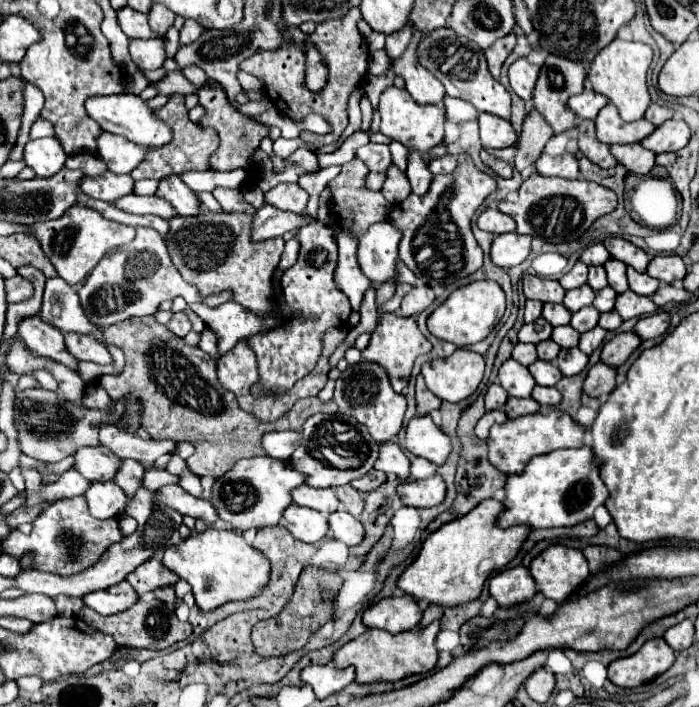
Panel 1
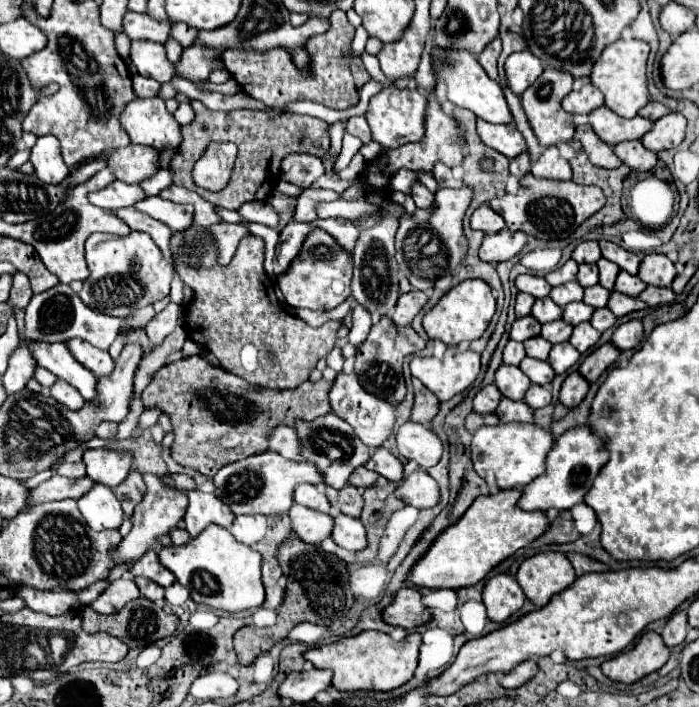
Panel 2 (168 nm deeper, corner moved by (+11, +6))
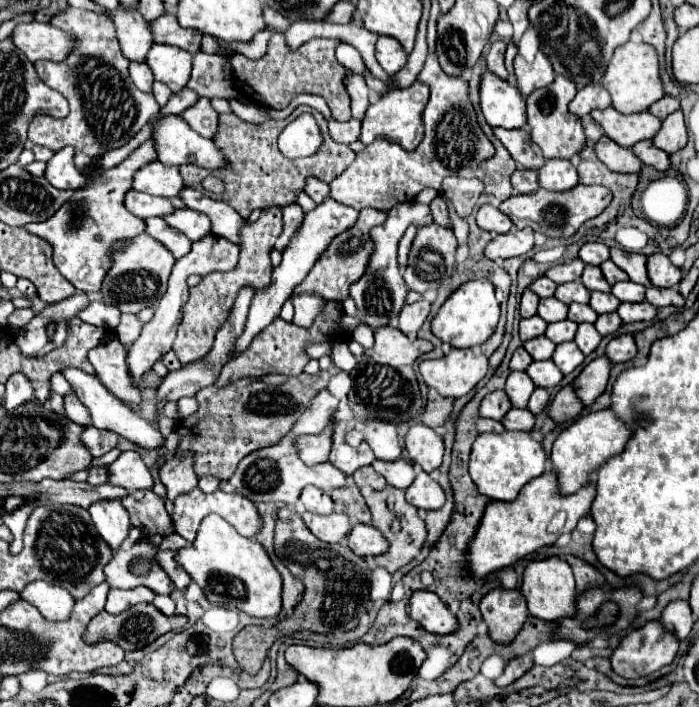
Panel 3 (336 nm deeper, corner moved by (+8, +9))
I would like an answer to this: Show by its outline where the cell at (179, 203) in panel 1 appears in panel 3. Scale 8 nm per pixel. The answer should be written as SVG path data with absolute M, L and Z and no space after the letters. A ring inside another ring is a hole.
M184 188L178 198L192 210L198 210L198 212L204 212L208 218L210 218L210 224L212 224L212 232L216 236L222 236L222 238L228 238L232 242L240 242L238 240L238 230L240 226L244 224L244 220L240 218L240 214L224 204L224 202L218 202L206 194L202 194L200 190L192 190L192 188Z

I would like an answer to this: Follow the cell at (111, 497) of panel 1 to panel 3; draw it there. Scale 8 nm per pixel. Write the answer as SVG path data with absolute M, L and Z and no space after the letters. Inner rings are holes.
M98 500L88 508L100 536L116 550L128 536L130 518L120 500Z

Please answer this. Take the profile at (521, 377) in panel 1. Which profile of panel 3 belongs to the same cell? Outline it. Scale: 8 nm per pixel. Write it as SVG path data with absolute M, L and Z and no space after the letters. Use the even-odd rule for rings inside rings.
M510 372L504 390L506 390L512 406L526 408L528 398L530 398L530 394L534 390L534 382L526 372Z

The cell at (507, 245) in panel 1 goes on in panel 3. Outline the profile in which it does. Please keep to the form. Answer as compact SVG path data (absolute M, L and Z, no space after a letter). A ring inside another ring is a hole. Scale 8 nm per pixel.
M514 228L508 234L494 236L490 240L490 244L486 246L484 254L490 260L496 260L496 258L512 258L512 256L526 254L528 250L532 250L532 246L534 246L534 232L528 230L528 228L524 228L524 230Z

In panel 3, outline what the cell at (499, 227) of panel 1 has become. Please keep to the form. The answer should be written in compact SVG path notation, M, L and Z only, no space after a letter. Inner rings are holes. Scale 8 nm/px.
M488 204L480 206L480 210L476 212L476 224L492 234L506 234L512 230L512 220L506 218L506 214L502 214L498 208Z

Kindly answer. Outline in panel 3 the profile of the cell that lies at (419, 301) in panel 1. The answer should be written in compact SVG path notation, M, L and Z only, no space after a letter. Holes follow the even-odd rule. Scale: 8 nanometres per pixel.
M426 300L406 304L400 310L400 330L408 336L414 336L420 330L420 326L428 314L430 314L430 302L426 302Z

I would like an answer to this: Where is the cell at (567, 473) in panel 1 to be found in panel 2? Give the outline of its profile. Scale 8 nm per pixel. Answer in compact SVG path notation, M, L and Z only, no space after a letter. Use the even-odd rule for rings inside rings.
M589 425L565 431L561 437L557 437L553 449L547 455L545 473L523 487L519 507L525 511L565 511L583 503L585 493L591 489L599 469L607 463L607 457L609 455L603 441L591 431Z

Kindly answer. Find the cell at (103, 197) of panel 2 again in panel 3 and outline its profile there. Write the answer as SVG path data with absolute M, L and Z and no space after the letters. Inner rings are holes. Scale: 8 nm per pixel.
M128 190L126 198L124 198L124 206L138 218L164 216L164 214L172 212L172 208L174 208L168 198L144 194L144 192L138 192L138 190Z

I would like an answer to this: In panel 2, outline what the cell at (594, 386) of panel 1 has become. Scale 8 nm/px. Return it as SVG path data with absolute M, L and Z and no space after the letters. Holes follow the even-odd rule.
M571 373L571 375L567 375L567 379L565 379L563 385L561 385L559 401L561 401L565 407L573 409L573 407L577 407L577 405L585 399L587 389L589 389L589 383L587 383L579 373Z

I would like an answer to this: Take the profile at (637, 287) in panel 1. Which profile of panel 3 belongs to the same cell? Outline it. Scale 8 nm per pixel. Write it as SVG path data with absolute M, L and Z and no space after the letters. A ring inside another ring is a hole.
M626 280L626 282L616 282L612 286L612 294L620 300L620 302L642 302L644 300L644 292L646 292L646 286L640 286L632 280Z

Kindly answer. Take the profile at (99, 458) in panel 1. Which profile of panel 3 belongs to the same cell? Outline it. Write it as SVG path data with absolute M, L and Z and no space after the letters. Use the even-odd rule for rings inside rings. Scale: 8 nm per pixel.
M136 450L120 452L120 456L108 466L108 482L112 486L122 486L126 490L152 488L154 480L146 464Z

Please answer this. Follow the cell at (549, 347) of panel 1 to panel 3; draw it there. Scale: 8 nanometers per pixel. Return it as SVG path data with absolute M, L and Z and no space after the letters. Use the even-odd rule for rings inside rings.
M538 336L538 338L532 338L532 340L524 342L524 348L528 350L528 354L534 360L548 360L552 356L556 344L552 340L548 340L546 336Z

